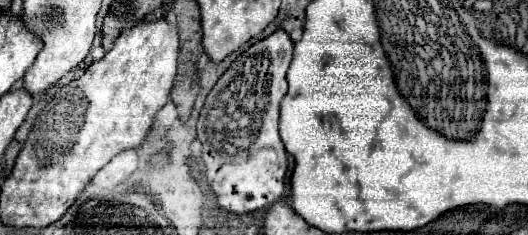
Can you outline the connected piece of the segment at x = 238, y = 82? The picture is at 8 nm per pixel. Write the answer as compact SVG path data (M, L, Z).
M276 30L264 40L258 40L230 64L230 68L222 74L222 78L210 90L206 104L200 112L198 140L204 146L210 146L210 148L202 148L206 180L214 190L214 194L218 196L218 206L228 212L234 212L234 214L254 212L258 208L274 204L284 194L288 154L278 134L278 122L280 122L280 102L288 92L286 72L292 62L292 54L294 54L294 42L290 40L286 30Z

